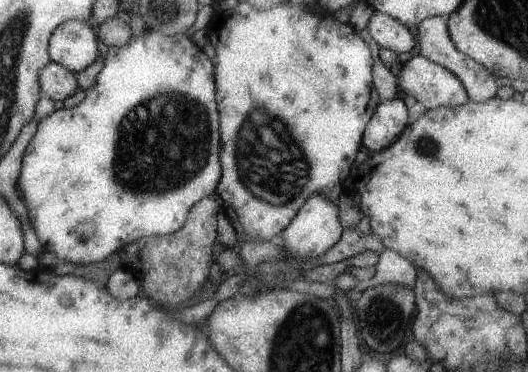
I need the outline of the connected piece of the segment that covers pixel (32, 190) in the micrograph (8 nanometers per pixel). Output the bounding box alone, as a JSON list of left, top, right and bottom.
[16,28,221,265]

